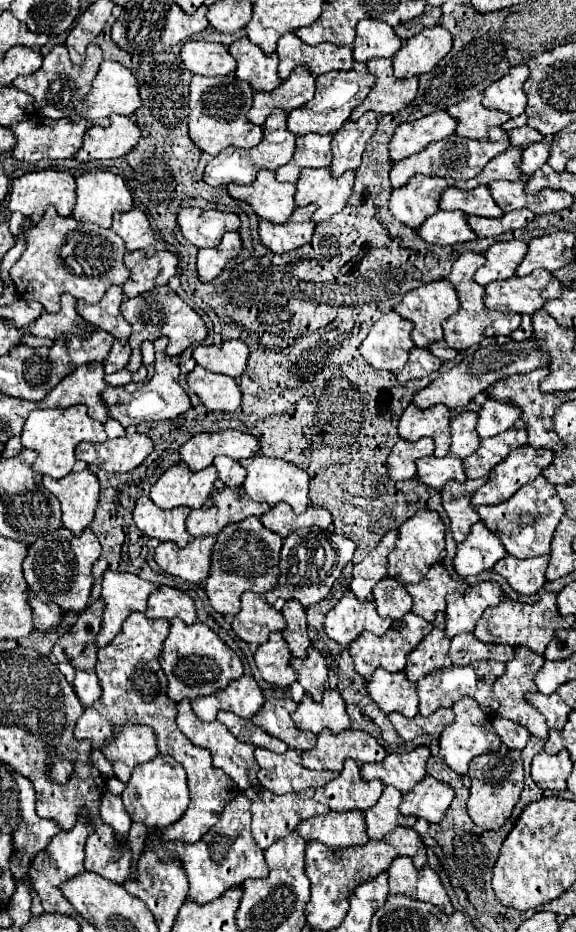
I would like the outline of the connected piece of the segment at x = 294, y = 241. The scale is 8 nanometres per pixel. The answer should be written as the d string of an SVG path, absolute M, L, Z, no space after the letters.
M316 204L298 206L292 212L290 220L284 224L272 224L270 220L260 220L258 232L262 244L276 254L284 254L308 244L314 234L314 222L312 222L314 210Z

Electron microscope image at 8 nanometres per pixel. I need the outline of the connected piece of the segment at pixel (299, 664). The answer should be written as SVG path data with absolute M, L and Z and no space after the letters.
M314 646L308 648L308 658L306 660L292 660L292 668L298 674L298 682L304 686L304 690L314 698L320 700L324 694L324 682L328 680L328 666L320 650Z

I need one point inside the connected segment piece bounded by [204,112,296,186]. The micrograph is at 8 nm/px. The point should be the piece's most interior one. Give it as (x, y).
(236, 165)

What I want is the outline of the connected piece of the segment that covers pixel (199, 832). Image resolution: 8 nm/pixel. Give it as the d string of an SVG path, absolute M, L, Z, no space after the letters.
M132 612L126 622L122 624L122 630L114 636L110 644L98 650L98 664L96 664L96 676L102 686L102 696L92 706L84 710L84 714L78 718L74 736L78 740L92 740L92 748L102 750L106 744L114 740L114 728L130 726L130 724L144 724L150 726L158 740L158 752L172 756L176 762L180 762L188 774L188 788L190 788L190 804L184 816L164 828L156 830L156 838L164 844L172 842L198 842L220 818L222 808L226 802L230 802L234 796L240 794L236 784L220 772L220 768L212 766L210 752L204 748L194 746L176 724L176 702L168 696L168 680L164 676L164 670L160 668L160 652L164 646L164 640L168 636L170 620L158 618L150 620L142 612Z

